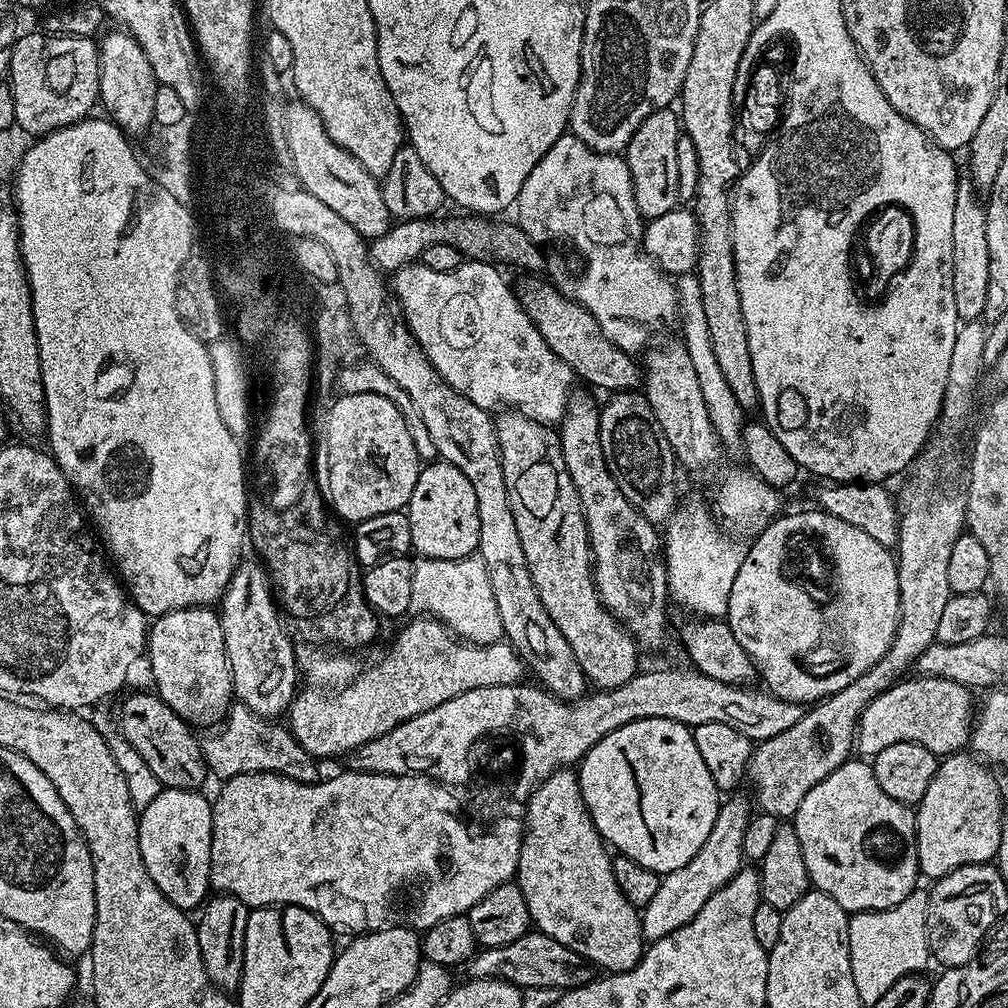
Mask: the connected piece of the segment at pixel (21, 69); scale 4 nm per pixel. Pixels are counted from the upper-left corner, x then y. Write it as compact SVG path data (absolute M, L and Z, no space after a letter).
M41 32L21 35L17 39L6 81L14 98L15 127L29 132L29 137L32 138L39 138L48 132L55 132L57 128L89 119L93 115L92 107L97 107L100 98L100 50L97 41L91 36L61 36Z

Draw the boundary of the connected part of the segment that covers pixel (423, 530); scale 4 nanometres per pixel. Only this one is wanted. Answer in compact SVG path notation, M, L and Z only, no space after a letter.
M442 459L435 463L425 463L421 467L418 482L414 482L414 494L410 494L406 505L412 547L429 560L461 560L464 556L473 555L478 546L478 498L474 494L474 486L470 486L466 474L462 474L458 466L450 466Z

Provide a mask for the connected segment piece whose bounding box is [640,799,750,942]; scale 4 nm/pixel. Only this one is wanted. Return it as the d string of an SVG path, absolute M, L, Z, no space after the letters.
M725 799L718 810L718 818L714 818L714 826L702 842L702 850L686 862L682 870L667 873L661 879L654 898L640 912L640 925L644 931L645 941L651 942L672 934L679 927L686 926L691 919L706 906L706 902L715 892L720 891L734 874L738 874L745 863L743 854L743 832L750 819L748 804L744 800Z

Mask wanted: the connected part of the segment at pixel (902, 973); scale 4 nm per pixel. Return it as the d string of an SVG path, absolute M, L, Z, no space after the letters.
M911 892L898 906L877 912L857 912L849 915L850 970L854 974L854 987L865 1006L871 1006L898 982L898 978L915 976L930 964L928 950L928 892Z

